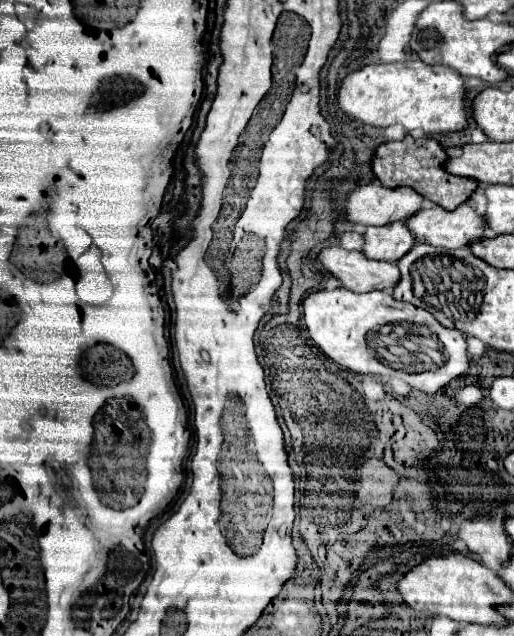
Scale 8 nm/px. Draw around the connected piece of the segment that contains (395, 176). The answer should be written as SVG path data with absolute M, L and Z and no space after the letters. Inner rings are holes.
M408 136L406 140L392 140L382 144L376 150L374 162L372 162L372 170L376 174L376 178L390 188L398 188L398 186L410 186L414 188L420 196L424 196L426 200L442 206L442 208L458 208L460 204L464 204L472 192L478 188L476 180L466 180L460 176L454 176L450 172L444 170L444 162L448 160L444 148L440 146L440 142L436 138L414 138Z

